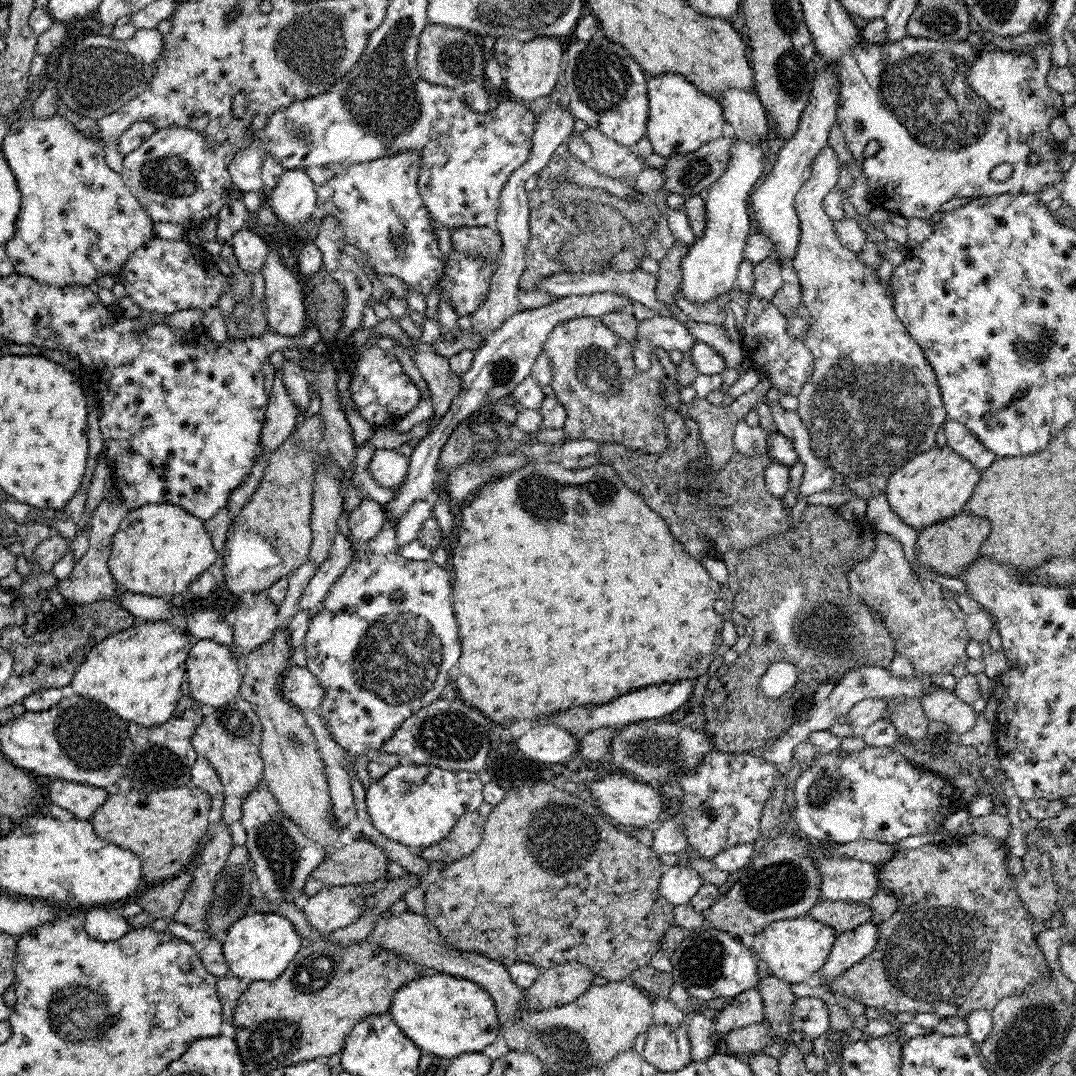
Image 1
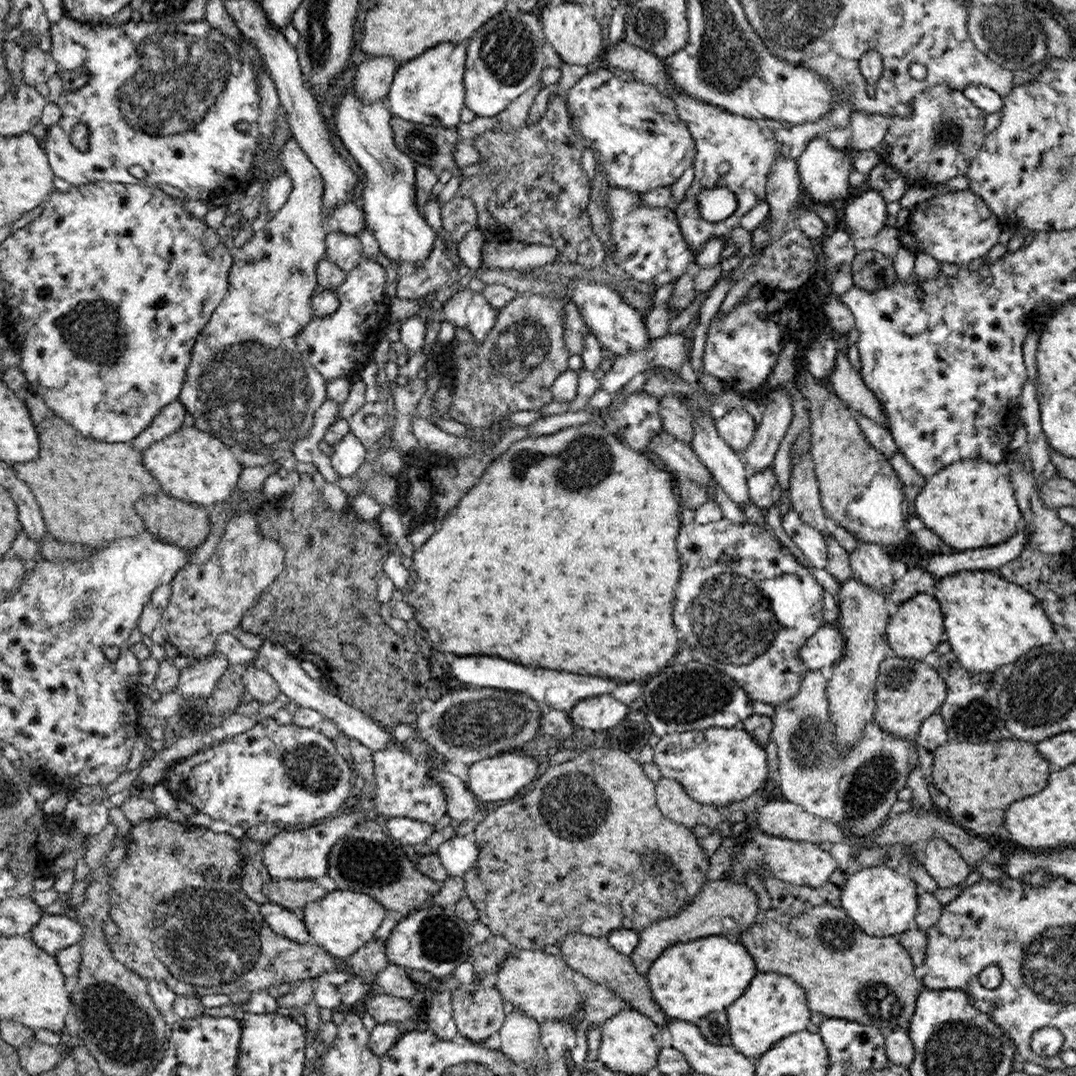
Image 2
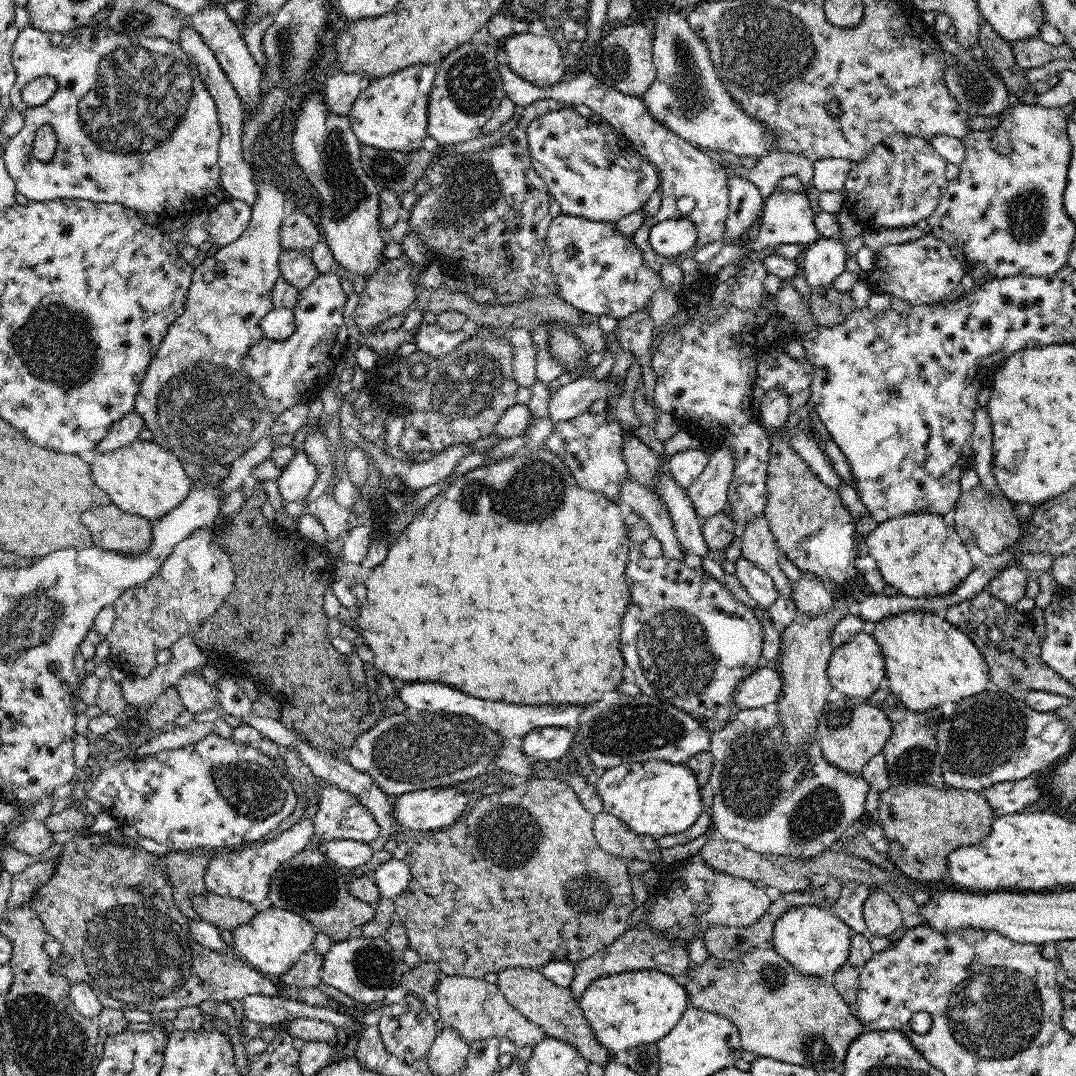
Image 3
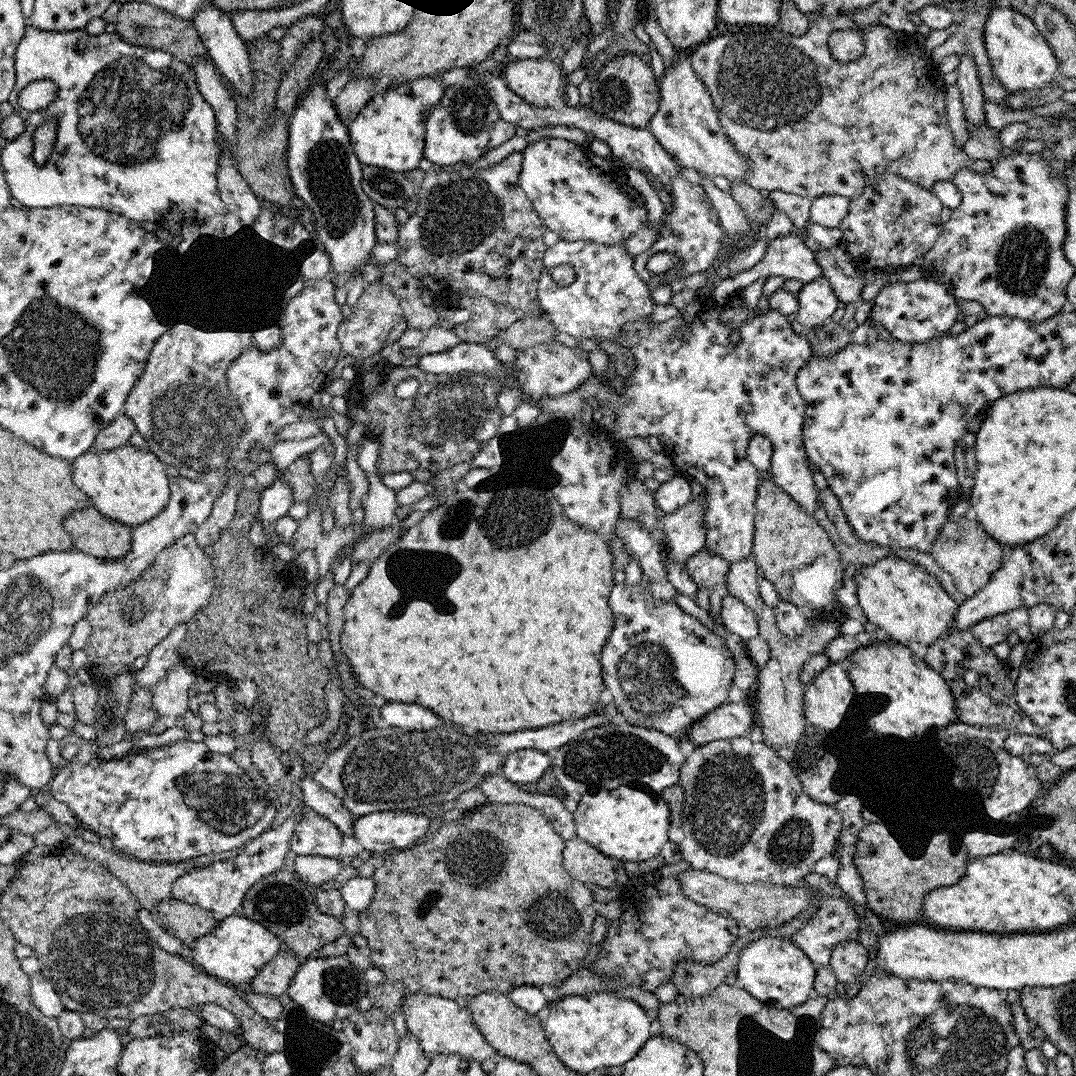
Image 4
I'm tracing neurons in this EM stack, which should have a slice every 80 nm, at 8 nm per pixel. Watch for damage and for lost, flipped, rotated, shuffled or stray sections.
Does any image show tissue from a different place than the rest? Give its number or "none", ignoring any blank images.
none

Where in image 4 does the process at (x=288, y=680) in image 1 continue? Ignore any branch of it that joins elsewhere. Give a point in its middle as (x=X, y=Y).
(x=728, y=721)

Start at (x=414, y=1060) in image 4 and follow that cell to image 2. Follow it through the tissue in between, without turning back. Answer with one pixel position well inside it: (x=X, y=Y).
(x=520, y=1036)

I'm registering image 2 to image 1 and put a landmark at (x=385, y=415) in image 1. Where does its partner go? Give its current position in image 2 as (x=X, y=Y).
(x=737, y=378)

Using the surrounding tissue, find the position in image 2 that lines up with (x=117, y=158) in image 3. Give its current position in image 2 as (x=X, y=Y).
(x=155, y=142)

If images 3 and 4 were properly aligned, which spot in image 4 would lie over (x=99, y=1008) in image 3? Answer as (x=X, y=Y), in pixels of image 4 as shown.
(x=62, y=1014)

